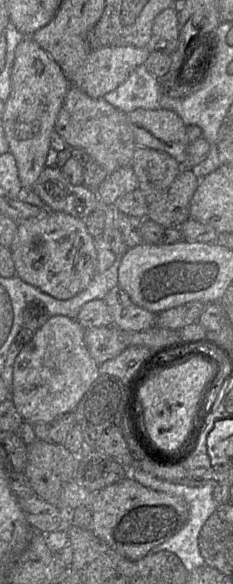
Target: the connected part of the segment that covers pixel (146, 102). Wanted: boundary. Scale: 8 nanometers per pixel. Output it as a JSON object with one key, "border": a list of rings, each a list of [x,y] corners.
{"border":[[[142,64],[121,85],[102,98],[116,109],[129,113],[135,109],[159,108],[159,94],[160,80]]]}

